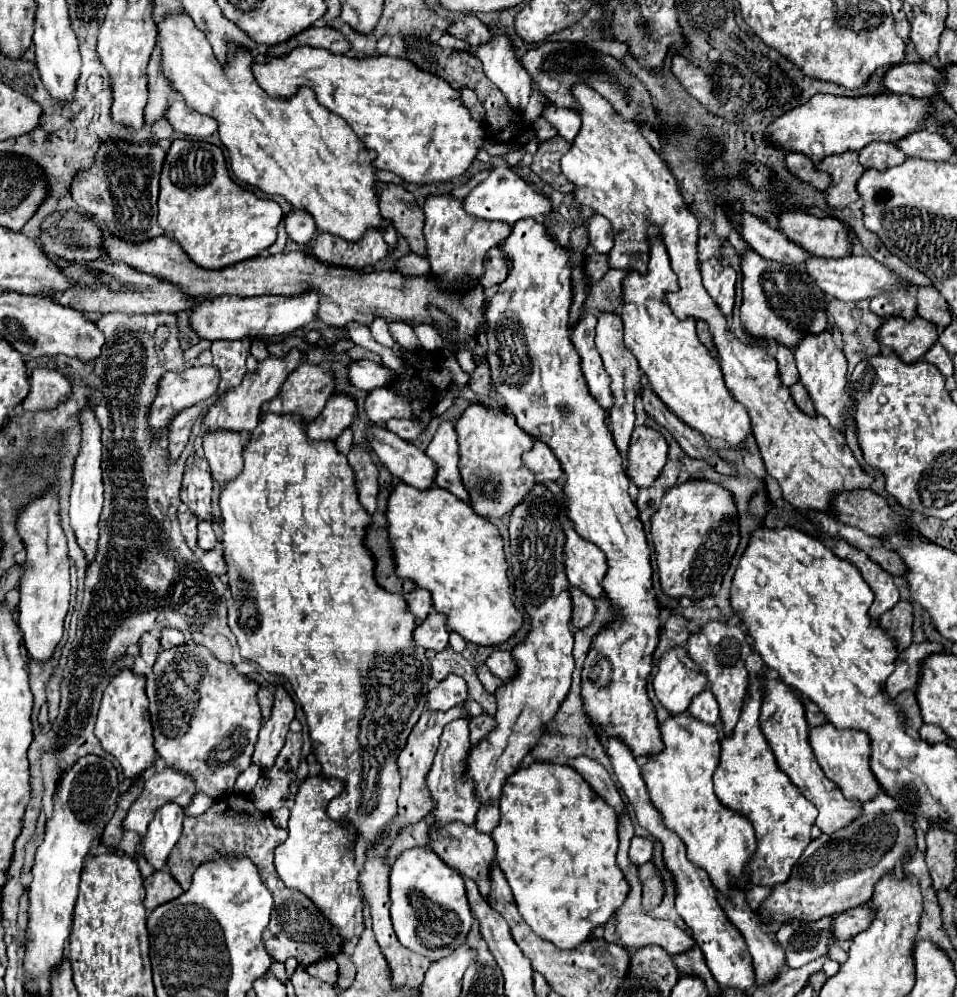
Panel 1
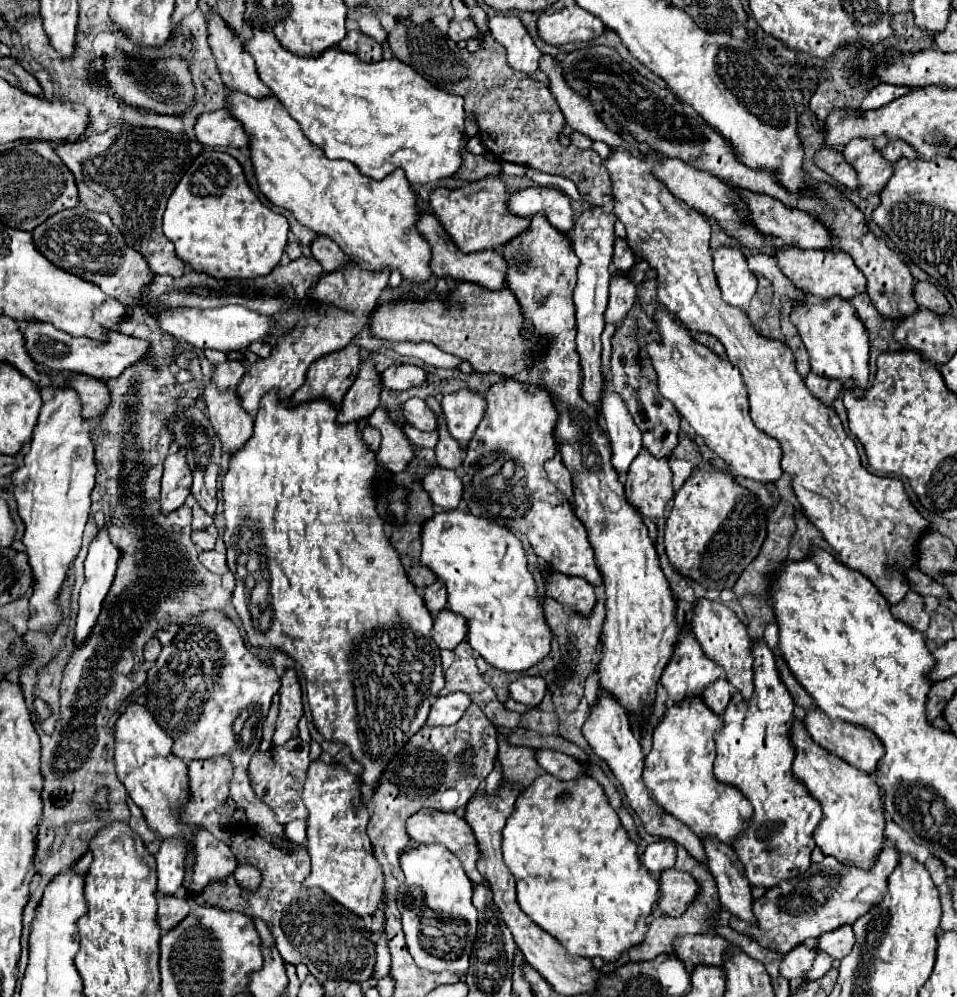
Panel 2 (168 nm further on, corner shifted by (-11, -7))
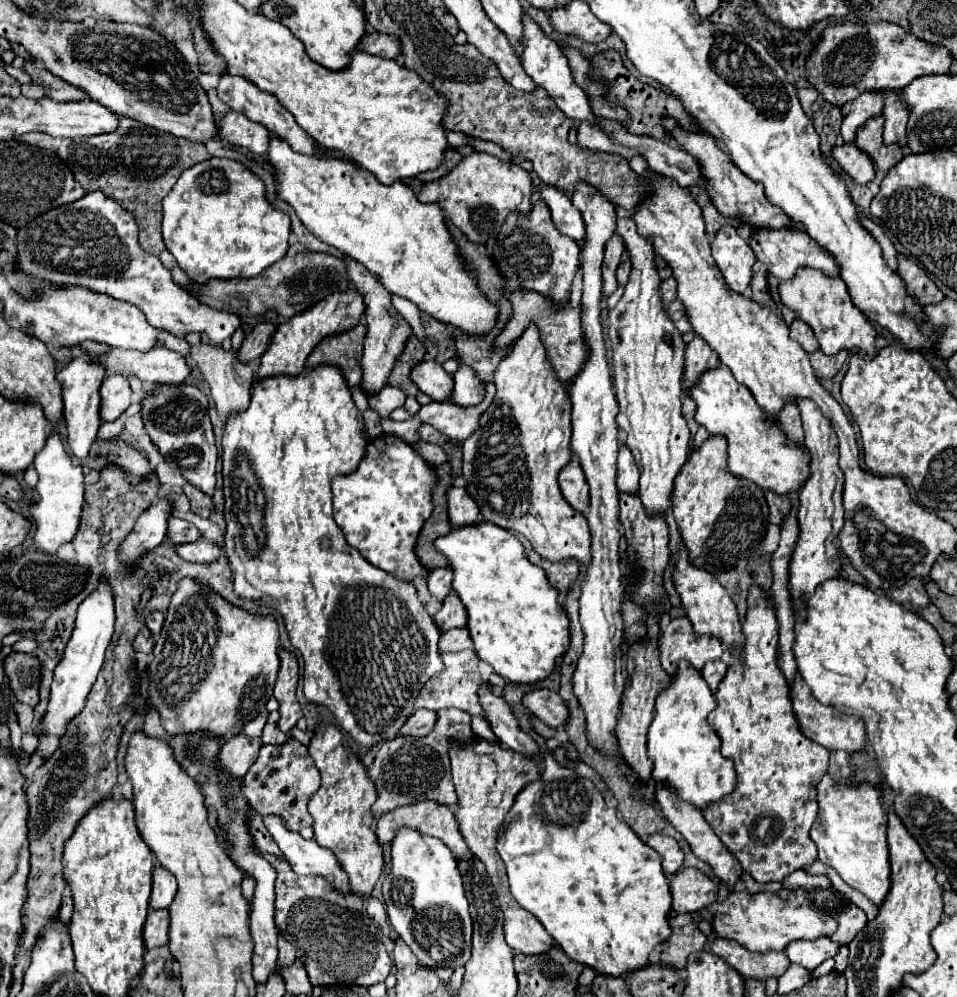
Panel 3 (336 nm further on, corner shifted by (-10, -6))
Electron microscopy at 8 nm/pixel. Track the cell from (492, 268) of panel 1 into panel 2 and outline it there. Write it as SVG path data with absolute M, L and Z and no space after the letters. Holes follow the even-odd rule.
M422 213L416 221L416 229L418 233L430 243L432 247L432 273L436 277L446 277L450 275L452 279L462 279L462 281L472 281L476 285L482 285L486 289L502 289L508 277L508 263L504 261L504 257L496 251L478 251L478 253L460 253L460 249L456 249L456 245L450 241L450 237L446 237L446 231L442 229L442 225L438 223L438 219L430 213Z

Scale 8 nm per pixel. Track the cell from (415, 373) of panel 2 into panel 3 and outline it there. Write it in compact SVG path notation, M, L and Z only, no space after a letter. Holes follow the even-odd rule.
M429 360L421 362L413 372L411 372L413 382L419 386L421 392L431 396L435 402L447 402L451 400L453 394L453 378L443 370L441 364Z

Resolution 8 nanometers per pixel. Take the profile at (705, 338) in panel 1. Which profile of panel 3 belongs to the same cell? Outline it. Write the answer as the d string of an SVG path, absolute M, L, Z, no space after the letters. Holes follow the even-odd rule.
M695 336L685 348L685 372L683 372L683 392L689 392L701 378L703 372L717 366L719 356L707 346L705 340Z

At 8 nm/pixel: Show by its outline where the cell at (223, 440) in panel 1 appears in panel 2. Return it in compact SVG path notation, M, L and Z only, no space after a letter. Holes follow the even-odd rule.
M208 381L204 389L204 399L210 425L222 445L222 451L226 455L232 455L238 449L242 449L252 437L254 419L248 413L244 413L236 393L222 393Z

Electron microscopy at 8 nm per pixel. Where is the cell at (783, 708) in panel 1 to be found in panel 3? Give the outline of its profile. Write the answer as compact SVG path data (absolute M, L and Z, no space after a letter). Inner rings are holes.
M823 776L817 786L817 818L811 828L811 840L817 844L819 860L837 870L837 874L855 890L865 894L877 908L885 902L885 896L891 890L891 868L889 868L889 848L887 848L887 818L883 814L881 798L877 790L869 784L855 786L849 780L841 780L839 784L831 782L831 776Z

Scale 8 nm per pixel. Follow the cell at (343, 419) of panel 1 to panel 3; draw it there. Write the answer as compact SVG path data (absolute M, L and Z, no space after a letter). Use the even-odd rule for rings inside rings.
M345 258L345 264L347 264L347 274L351 282L355 284L355 288L361 292L365 300L365 318L367 318L369 330L365 336L365 350L363 350L363 360L361 360L361 366L363 366L361 384L369 394L375 394L387 384L387 378L395 366L395 360L405 350L405 344L413 332L411 332L411 326L403 320L403 316L395 310L391 302L391 294L383 288L383 284L379 284L379 280L371 272L367 272L367 268L363 268L359 262Z

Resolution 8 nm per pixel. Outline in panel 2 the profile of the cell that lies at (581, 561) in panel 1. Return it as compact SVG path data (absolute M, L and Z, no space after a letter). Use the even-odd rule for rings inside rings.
M506 379L494 383L484 393L484 399L488 403L484 421L478 425L462 463L462 499L466 507L478 513L478 517L486 517L510 531L524 533L536 555L550 561L556 571L584 577L592 587L602 585L602 573L594 563L584 525L544 471L544 463L556 453L556 441L552 437L556 409L546 389Z

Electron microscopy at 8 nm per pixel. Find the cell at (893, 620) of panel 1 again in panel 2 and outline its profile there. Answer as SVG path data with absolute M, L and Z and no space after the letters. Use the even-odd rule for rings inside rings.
M910 591L904 601L900 601L900 605L892 607L892 615L920 633L926 633L928 629L928 613L924 611L924 601L914 591Z

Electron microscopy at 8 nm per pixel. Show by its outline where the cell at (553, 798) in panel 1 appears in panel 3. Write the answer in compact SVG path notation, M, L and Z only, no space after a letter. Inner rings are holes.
M547 754L545 760L545 772L543 776L529 784L527 788L523 788L523 792L519 792L513 808L511 808L511 822L507 824L505 832L503 832L503 838L499 838L497 842L497 850L507 866L507 876L509 876L509 886L511 886L511 894L513 898L519 902L521 908L529 910L533 916L537 916L537 920L545 926L545 930L553 936L553 940L557 942L557 946L575 962L579 964L585 964L589 968L593 968L597 974L603 974L603 976L613 976L613 978L619 978L619 976L625 976L629 972L635 972L639 968L645 968L651 960L651 952L661 944L665 942L669 936L671 936L671 926L669 926L669 914L671 914L671 890L669 890L669 880L667 876L663 874L663 866L661 866L661 856L649 848L647 844L643 844L635 832L617 816L617 810L611 808L603 794L597 790L597 786L587 780L587 778L581 778L579 774L567 770L567 768L561 768L559 762L555 760L553 754Z

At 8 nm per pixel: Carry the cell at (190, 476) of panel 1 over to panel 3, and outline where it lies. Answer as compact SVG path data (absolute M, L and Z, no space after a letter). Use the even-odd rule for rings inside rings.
M155 384L141 400L141 418L151 442L159 448L161 456L169 468L179 470L179 474L195 484L209 496L215 490L215 464L217 448L215 436L207 412L207 396L191 384Z

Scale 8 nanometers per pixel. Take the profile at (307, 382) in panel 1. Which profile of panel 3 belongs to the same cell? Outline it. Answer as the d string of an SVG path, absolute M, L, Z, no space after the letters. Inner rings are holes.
M357 324L351 330L333 334L323 338L315 346L315 350L307 358L307 366L317 364L335 364L343 370L343 376L349 386L355 386L361 382L361 356L363 356L363 338L365 338L367 326Z

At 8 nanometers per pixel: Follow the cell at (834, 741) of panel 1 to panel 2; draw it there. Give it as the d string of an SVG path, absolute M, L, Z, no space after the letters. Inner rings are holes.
M820 709L808 713L804 717L804 725L808 729L808 733L812 735L812 739L822 747L826 749L828 753L840 757L842 761L846 761L848 765L864 771L864 773L874 773L876 767L878 767L878 761L880 757L884 755L884 745L880 743L880 739L870 733L868 729L864 727L856 727L856 725L848 725L848 723L838 723L838 721L832 721L830 717L826 717Z

